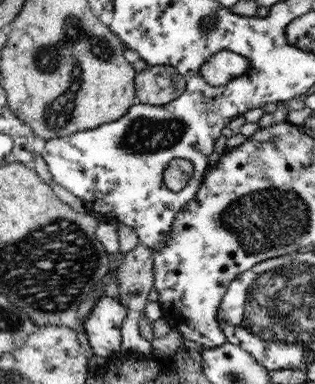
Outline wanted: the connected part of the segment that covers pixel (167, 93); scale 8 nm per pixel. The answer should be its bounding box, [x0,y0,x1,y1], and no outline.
[135,66,186,105]

